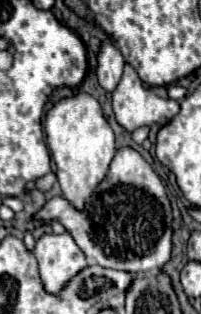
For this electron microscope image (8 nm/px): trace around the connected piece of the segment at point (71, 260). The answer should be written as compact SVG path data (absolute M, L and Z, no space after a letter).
M68 231L62 235L50 233L38 239L34 255L40 267L44 291L50 291L50 295L62 293L62 287L66 287L66 283L88 265L86 255Z

